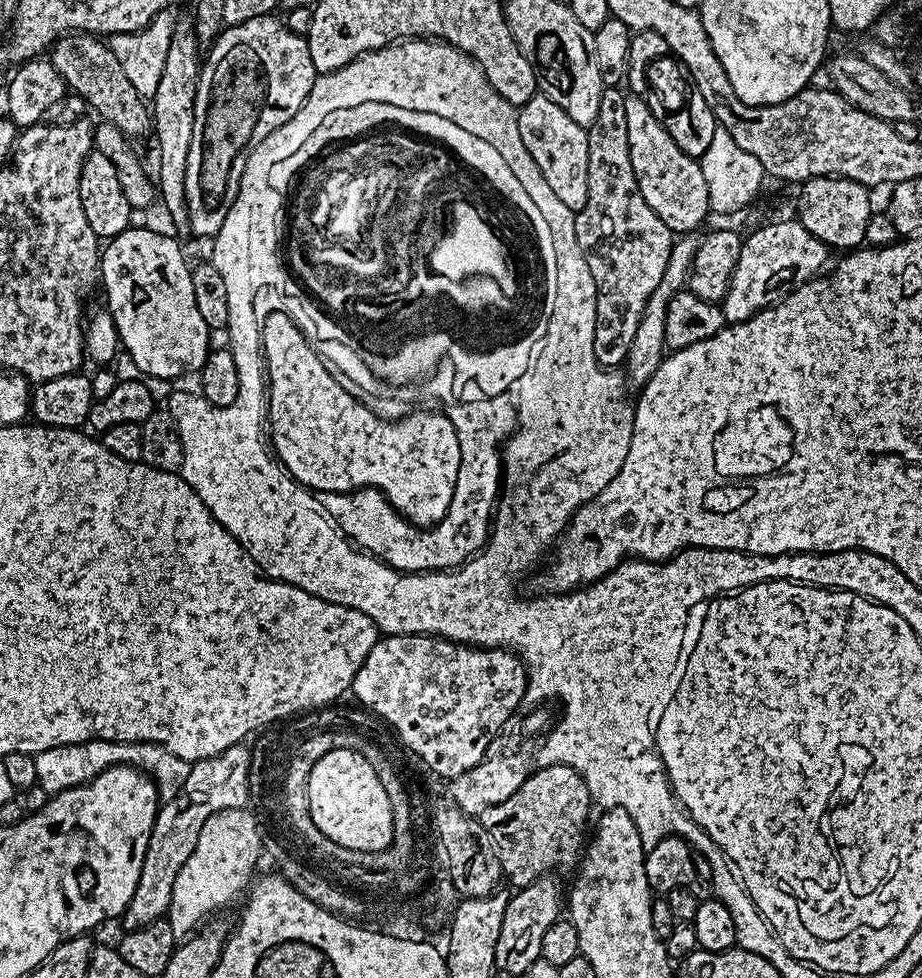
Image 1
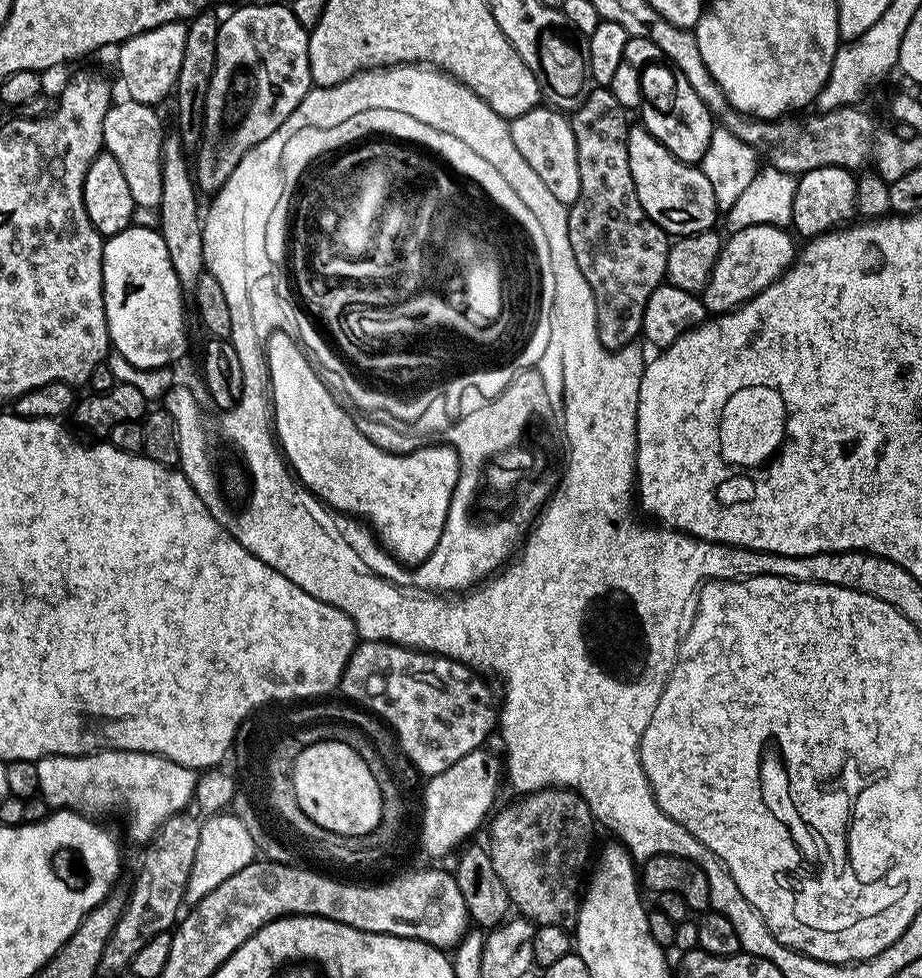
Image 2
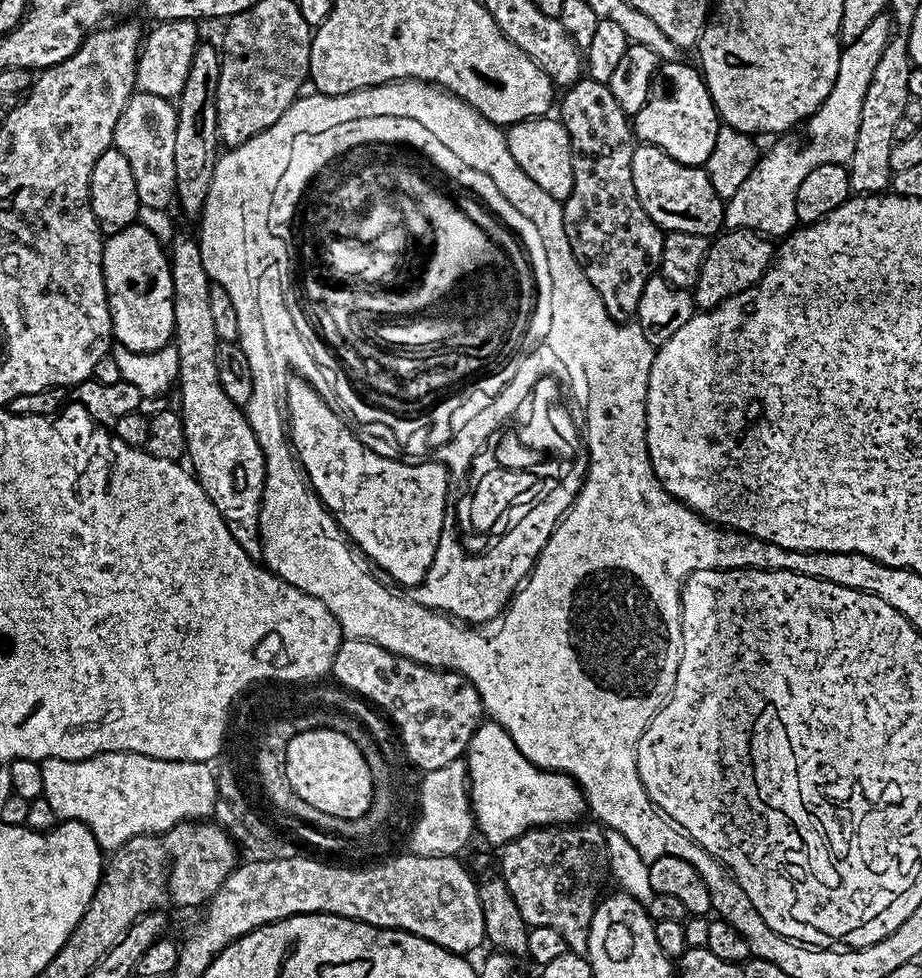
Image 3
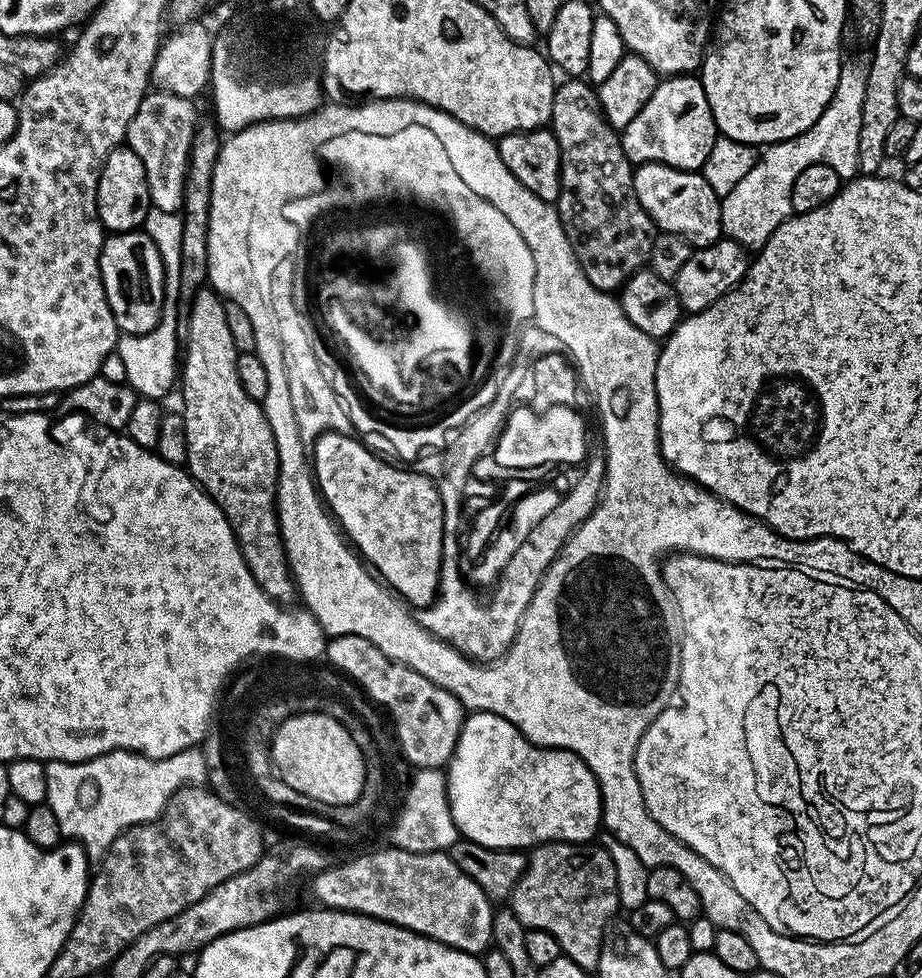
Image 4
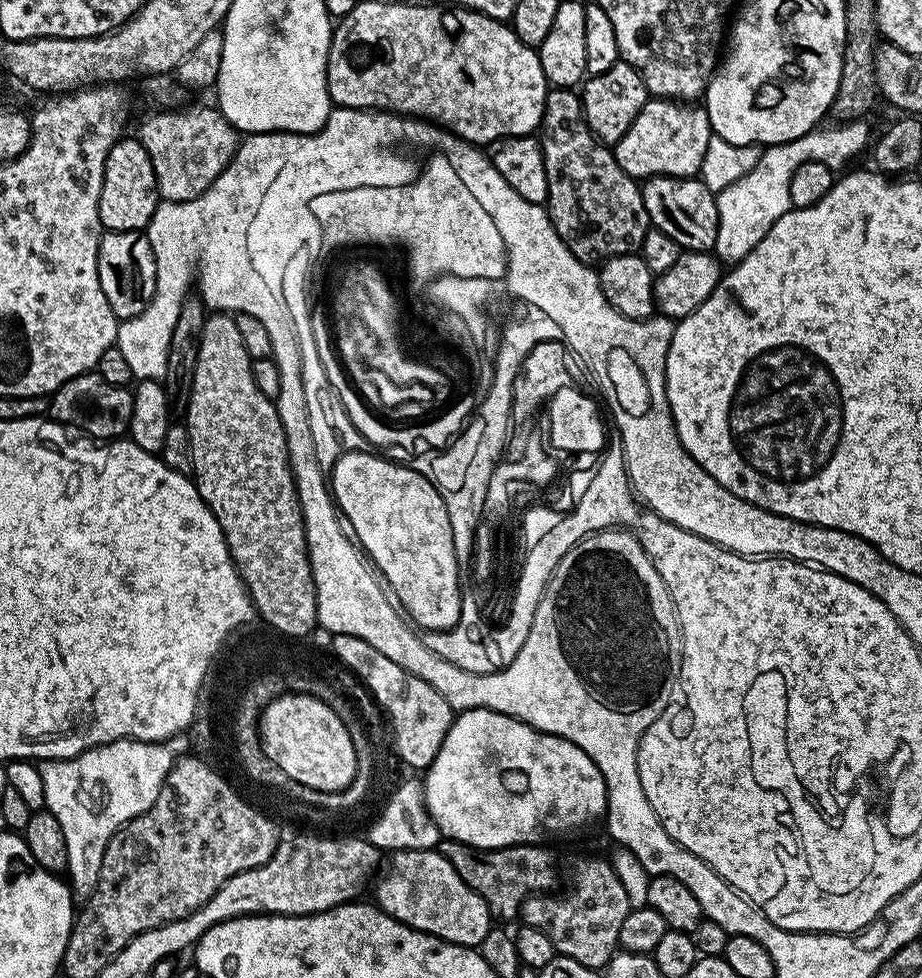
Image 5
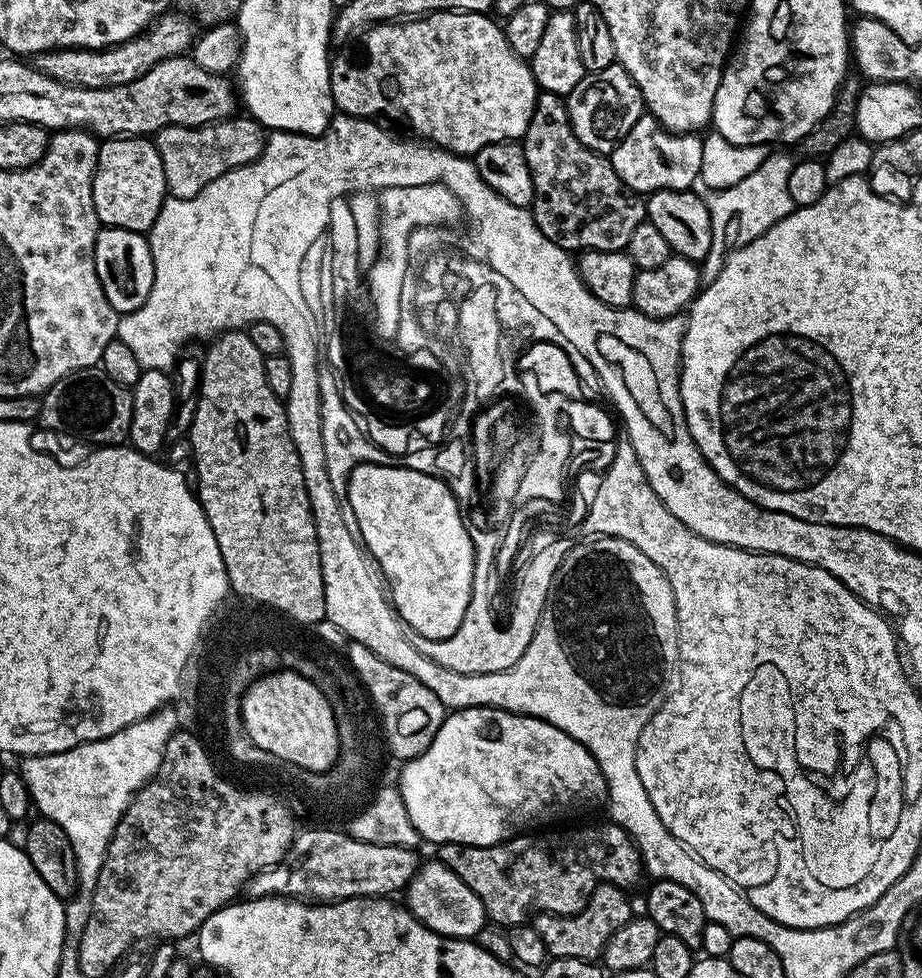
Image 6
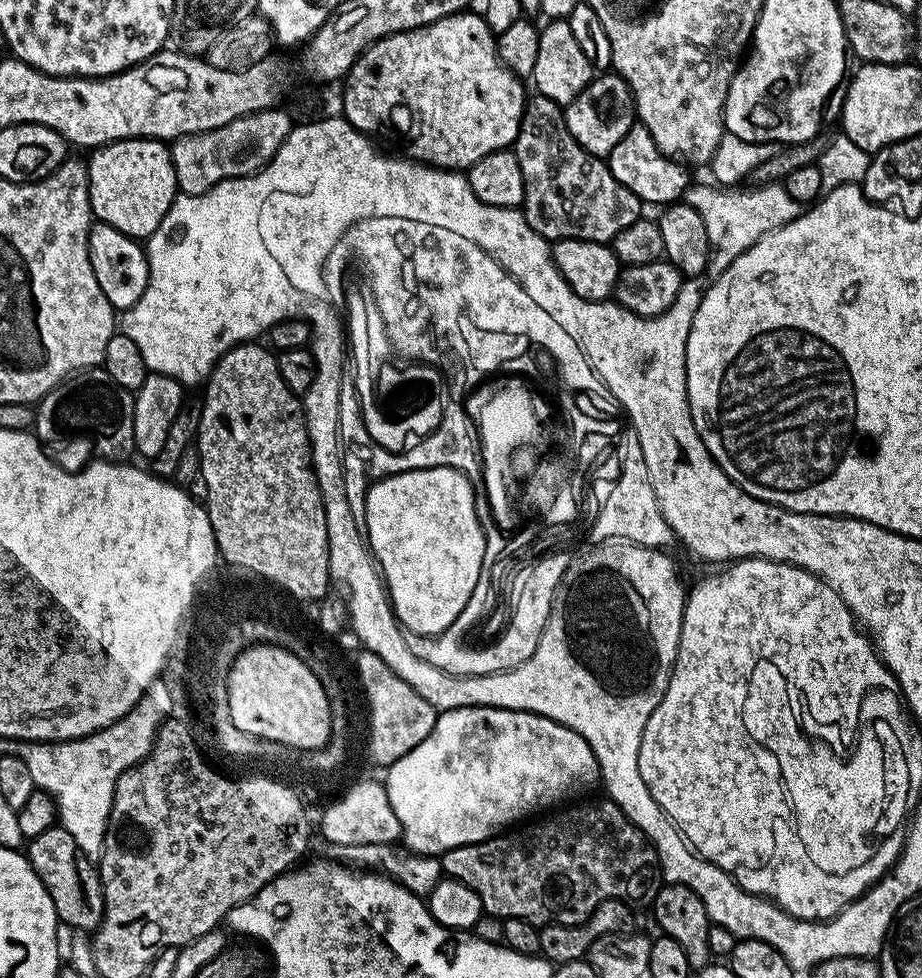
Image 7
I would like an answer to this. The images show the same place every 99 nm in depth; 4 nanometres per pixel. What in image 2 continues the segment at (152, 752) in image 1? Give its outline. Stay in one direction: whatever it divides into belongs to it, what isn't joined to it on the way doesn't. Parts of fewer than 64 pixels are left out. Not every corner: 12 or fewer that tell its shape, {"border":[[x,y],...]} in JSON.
{"border":[[106,748],[35,761],[52,810],[121,808],[147,842],[197,773]]}

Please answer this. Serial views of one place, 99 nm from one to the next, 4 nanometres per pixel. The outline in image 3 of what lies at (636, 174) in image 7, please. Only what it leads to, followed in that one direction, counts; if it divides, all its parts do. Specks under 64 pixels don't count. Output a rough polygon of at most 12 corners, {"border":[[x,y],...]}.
{"border":[[661,63],[668,96],[634,118],[639,143],[704,166],[722,121],[699,67]]}

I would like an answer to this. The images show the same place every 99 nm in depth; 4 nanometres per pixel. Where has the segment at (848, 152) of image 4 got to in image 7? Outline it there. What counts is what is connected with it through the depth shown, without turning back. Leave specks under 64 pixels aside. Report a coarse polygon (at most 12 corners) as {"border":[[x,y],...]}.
{"border":[[783,183],[697,186],[706,234],[759,238],[802,205]]}

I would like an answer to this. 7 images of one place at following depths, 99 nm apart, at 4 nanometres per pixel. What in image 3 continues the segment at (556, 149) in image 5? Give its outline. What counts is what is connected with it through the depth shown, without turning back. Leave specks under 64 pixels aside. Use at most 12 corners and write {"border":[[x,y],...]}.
{"border":[[608,85],[558,100],[570,250],[606,314],[636,315],[664,232],[638,202],[634,128]]}

